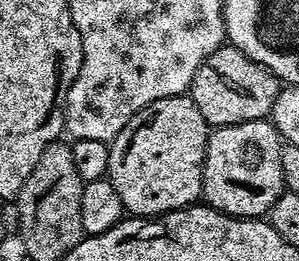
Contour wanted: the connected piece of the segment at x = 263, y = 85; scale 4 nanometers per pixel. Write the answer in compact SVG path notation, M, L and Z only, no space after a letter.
M221 46L194 74L190 95L209 126L223 126L271 117L272 107L281 90L281 81L269 68L263 68L242 50Z

